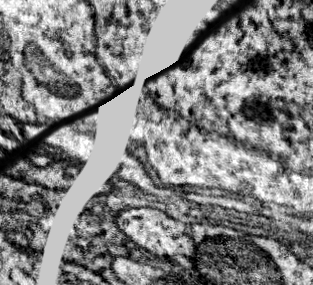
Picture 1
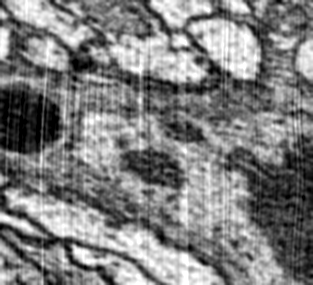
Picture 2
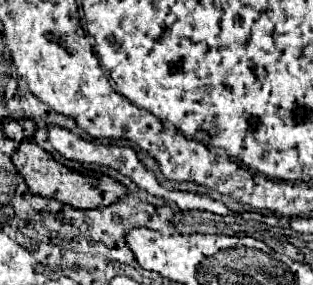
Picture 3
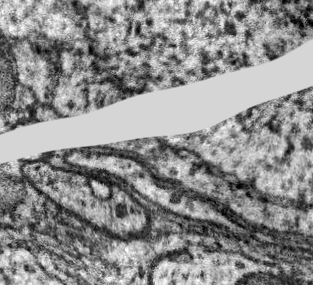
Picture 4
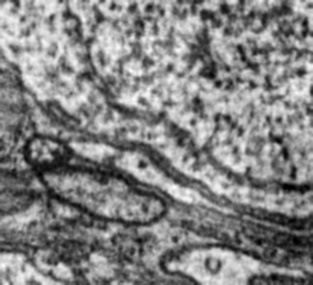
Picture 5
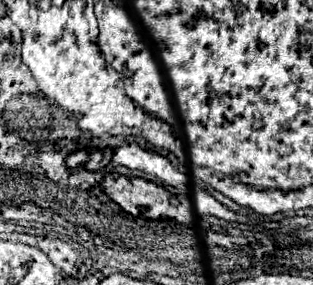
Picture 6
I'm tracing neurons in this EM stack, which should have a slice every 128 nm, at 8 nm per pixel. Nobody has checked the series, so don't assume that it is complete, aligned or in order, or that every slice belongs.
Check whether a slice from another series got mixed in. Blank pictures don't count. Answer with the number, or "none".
2

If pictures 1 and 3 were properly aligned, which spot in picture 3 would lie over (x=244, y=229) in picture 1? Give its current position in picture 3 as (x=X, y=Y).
(x=232, y=232)

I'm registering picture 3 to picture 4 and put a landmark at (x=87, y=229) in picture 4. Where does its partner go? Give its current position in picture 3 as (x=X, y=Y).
(x=84, y=215)

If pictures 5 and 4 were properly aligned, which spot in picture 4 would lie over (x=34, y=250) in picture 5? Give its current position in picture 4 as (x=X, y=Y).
(x=39, y=252)

